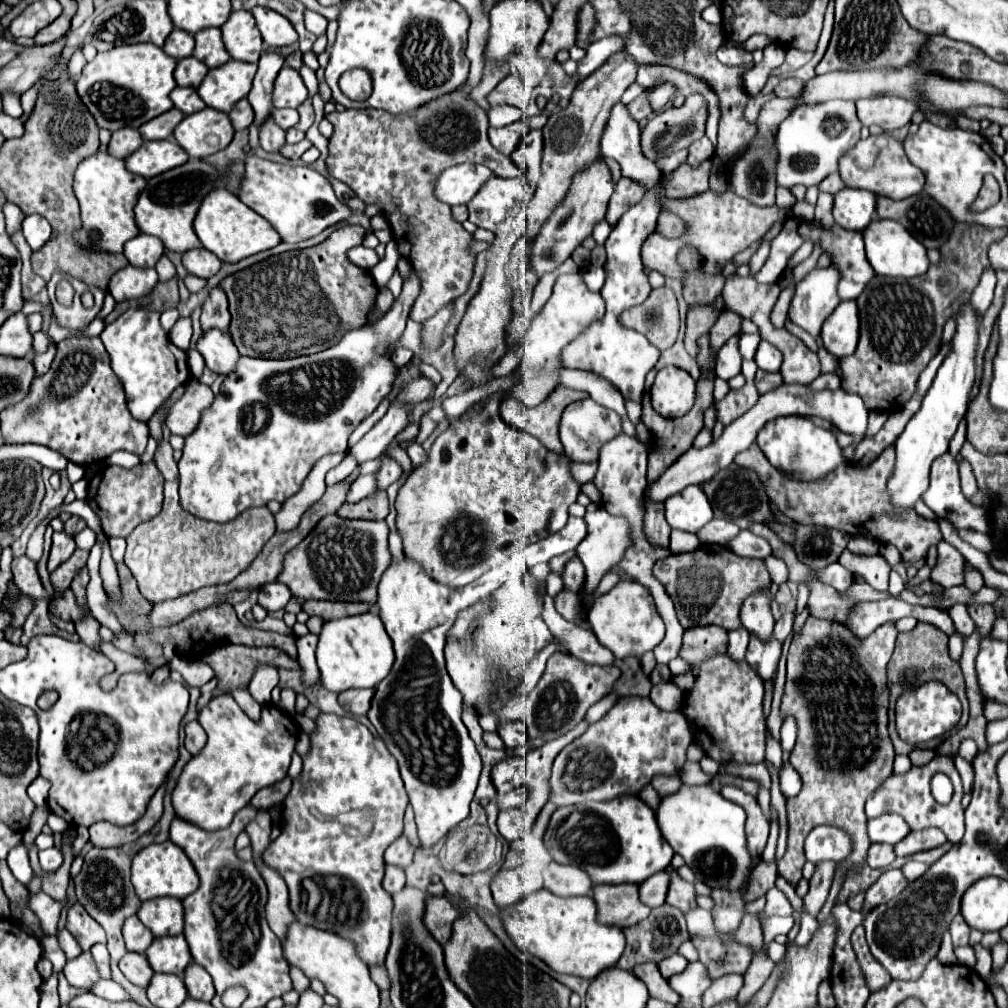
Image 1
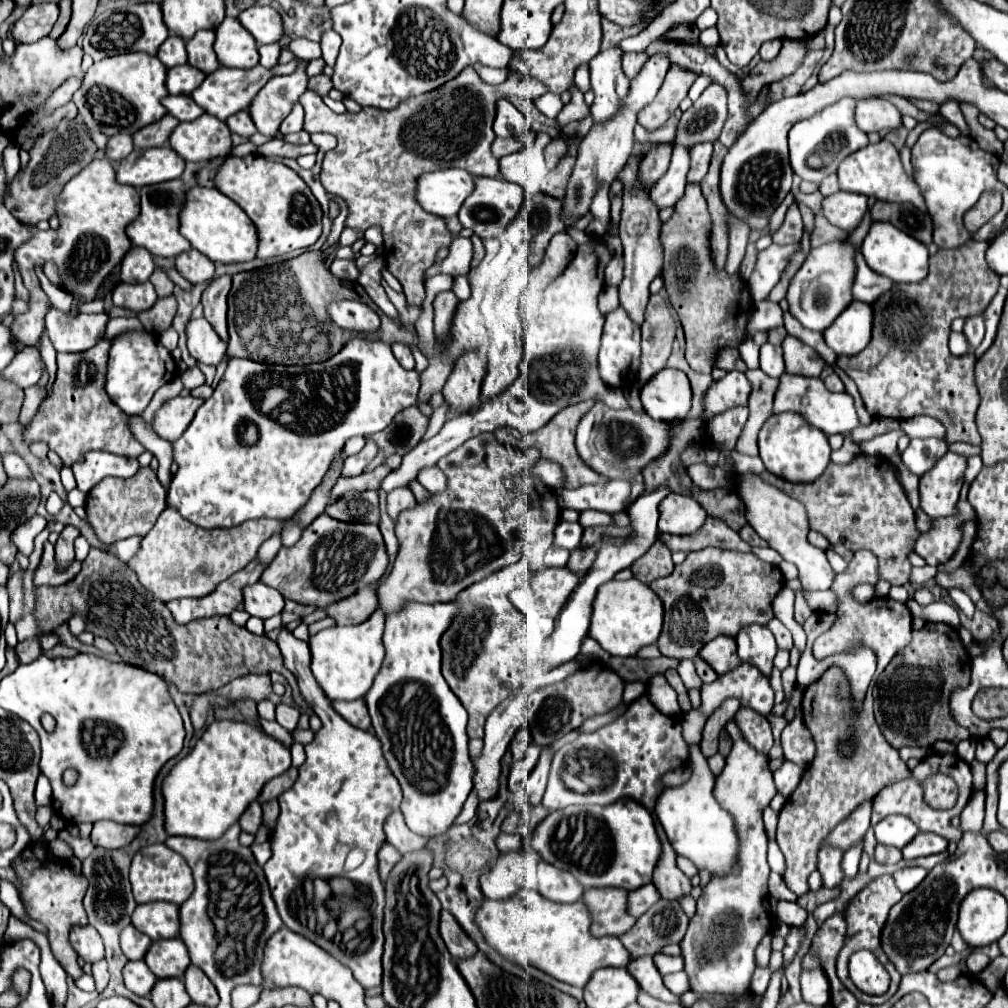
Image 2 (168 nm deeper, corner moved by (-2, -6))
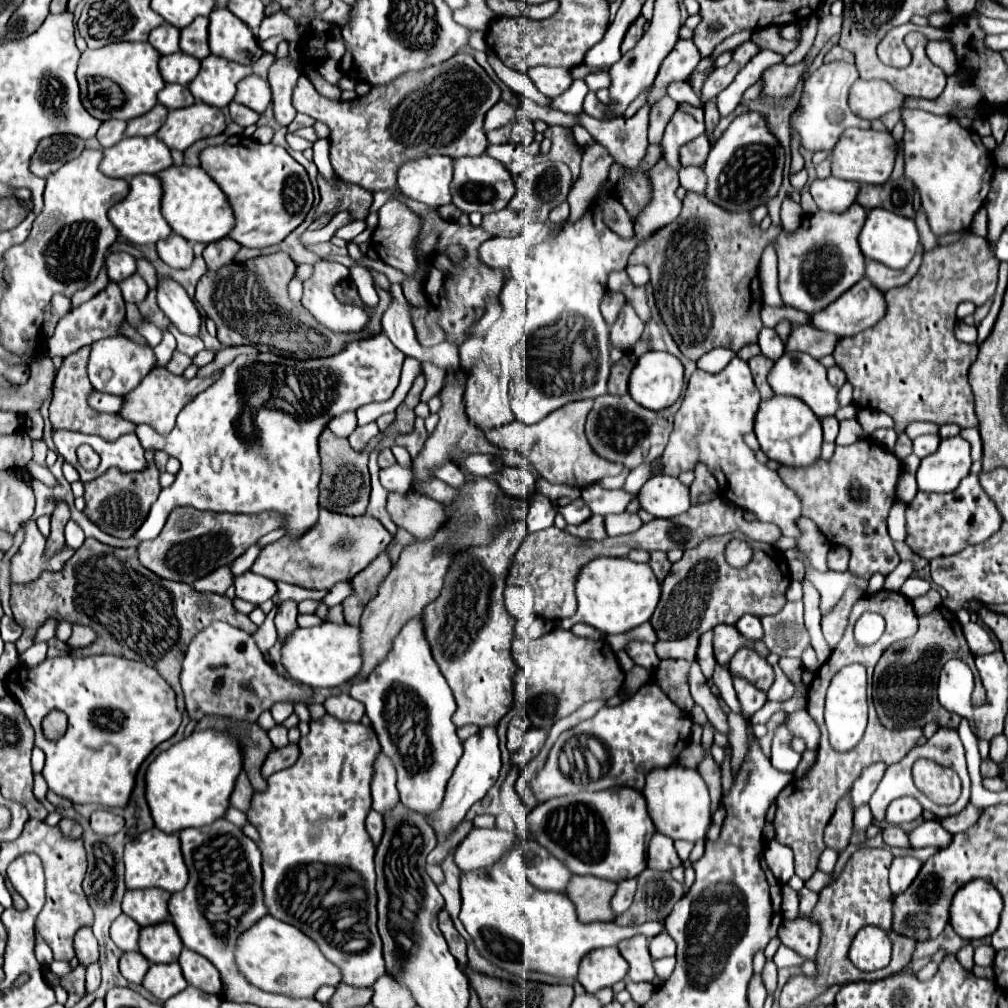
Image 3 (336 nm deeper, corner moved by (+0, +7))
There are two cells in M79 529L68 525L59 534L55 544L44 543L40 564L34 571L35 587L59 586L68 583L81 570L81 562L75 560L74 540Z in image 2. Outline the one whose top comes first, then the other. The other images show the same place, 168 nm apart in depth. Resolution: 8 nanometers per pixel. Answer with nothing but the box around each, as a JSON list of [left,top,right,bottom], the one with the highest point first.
[[54,525,80,572],[33,542,81,587]]

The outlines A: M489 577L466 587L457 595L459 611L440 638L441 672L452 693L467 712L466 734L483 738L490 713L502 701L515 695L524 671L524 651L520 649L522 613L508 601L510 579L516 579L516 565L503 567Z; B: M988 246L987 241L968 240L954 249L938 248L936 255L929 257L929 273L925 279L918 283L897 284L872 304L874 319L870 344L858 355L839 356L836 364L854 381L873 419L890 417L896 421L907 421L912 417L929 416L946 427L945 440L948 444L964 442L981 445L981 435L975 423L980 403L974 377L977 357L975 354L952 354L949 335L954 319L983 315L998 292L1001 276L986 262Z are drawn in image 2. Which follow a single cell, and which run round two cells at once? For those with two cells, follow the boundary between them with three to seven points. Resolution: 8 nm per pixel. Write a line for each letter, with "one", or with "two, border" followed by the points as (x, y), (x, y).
A: one
B: one

